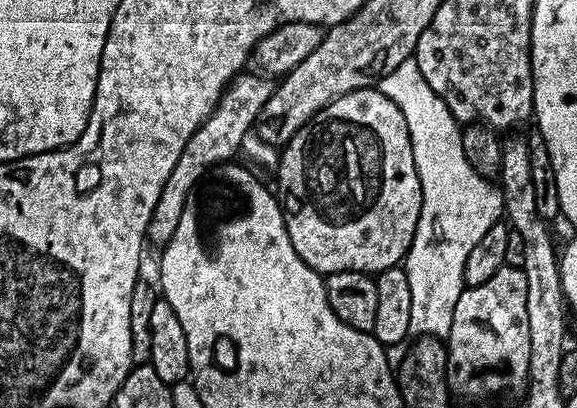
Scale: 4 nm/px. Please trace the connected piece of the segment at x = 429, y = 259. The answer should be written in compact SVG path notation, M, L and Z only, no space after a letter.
M411 57L403 61L403 65L391 69L391 73L381 79L379 89L399 105L403 121L407 121L411 153L415 157L421 186L419 221L403 260L407 282L411 285L409 329L417 337L432 335L444 340L451 333L455 304L466 288L463 268L467 265L467 257L471 257L471 249L475 249L487 229L502 222L505 202L496 182L471 169L471 161L463 153L462 124L458 123L443 97L423 81L416 58Z

